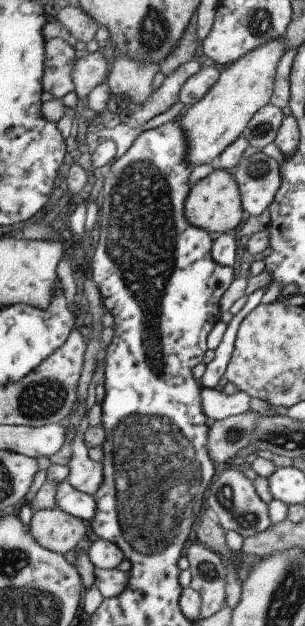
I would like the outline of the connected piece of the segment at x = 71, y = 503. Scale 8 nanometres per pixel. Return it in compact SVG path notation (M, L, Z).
M65 478L57 482L55 505L61 511L73 515L73 517L79 518L80 520L83 519L83 521L91 521L93 519L93 513L95 513L93 496L73 489Z

